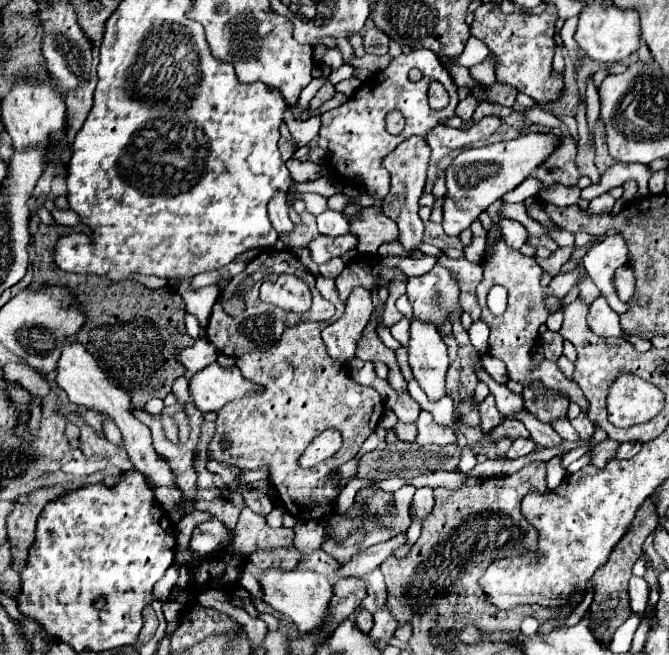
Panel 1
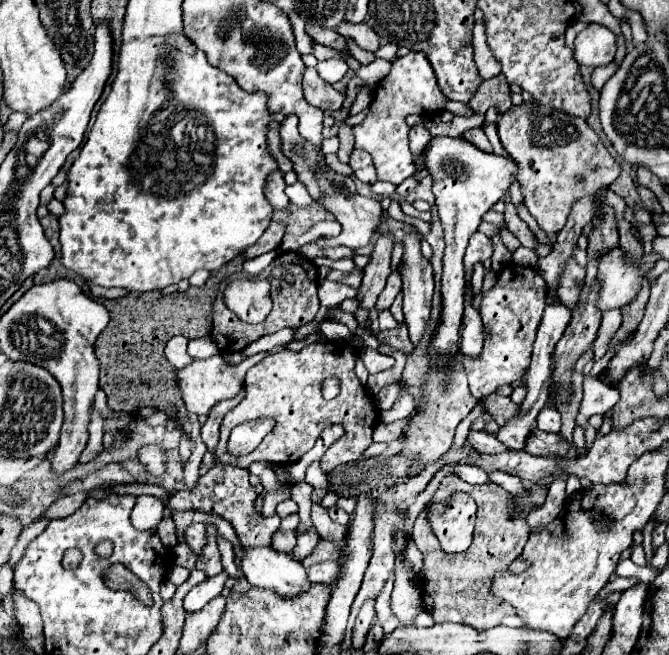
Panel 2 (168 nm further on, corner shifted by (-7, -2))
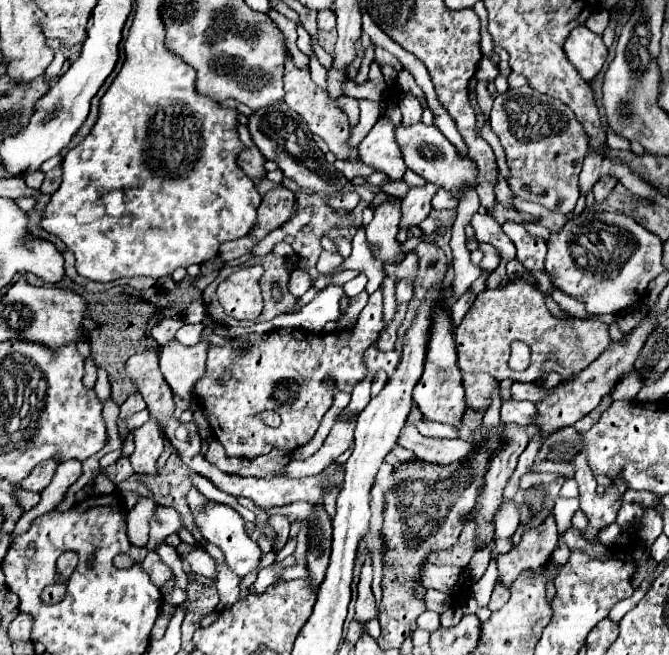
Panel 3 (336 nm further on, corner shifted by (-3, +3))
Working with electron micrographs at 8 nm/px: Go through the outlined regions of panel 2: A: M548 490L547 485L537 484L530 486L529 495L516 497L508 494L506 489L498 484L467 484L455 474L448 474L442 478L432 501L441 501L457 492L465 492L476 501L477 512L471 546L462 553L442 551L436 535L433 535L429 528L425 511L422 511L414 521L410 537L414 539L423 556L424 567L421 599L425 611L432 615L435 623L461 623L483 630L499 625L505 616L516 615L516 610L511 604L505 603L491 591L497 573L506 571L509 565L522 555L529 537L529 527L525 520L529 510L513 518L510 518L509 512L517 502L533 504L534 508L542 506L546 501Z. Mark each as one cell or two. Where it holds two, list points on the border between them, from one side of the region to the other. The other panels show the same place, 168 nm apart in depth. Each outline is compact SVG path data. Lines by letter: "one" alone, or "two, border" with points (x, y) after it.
A: one

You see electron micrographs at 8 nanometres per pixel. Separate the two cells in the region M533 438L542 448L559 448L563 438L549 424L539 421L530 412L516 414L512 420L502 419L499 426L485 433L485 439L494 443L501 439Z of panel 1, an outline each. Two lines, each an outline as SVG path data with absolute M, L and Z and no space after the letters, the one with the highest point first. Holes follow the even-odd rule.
M521 412L515 418L524 423L530 438L542 448L559 448L563 444L563 438L557 435L552 426L539 421L530 412Z
M512 418L512 420L502 419L499 426L485 433L485 439L494 443L501 439L515 441L516 438L530 438L530 432L525 429L524 423L516 418Z

